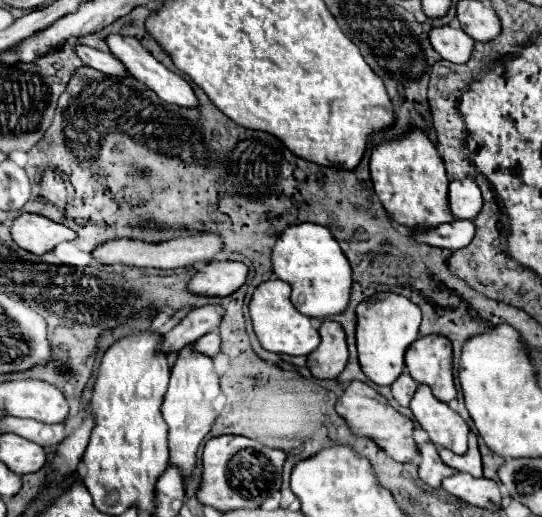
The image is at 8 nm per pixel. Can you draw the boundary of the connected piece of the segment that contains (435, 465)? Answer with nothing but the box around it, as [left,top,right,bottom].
[418,442,456,488]

